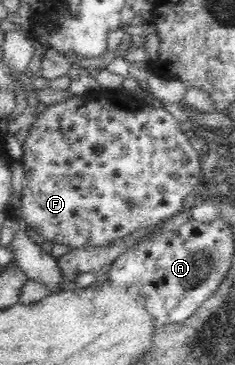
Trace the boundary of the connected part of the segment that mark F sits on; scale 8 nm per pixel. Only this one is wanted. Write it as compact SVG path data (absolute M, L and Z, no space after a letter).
M87 92L83 95L68 98L64 102L48 105L47 108L38 115L32 126L29 127L29 134L22 143L22 157L20 162L24 167L23 196L20 199L20 212L22 212L21 223L26 227L40 232L47 240L49 246L53 243L69 246L72 249L89 246L107 245L117 238L128 236L133 230L142 227L151 227L163 218L176 214L182 206L184 199L191 195L198 187L202 187L203 178L201 176L201 157L199 152L190 143L190 133L180 122L176 121L172 114L162 105L142 104L138 99L128 96L126 102L122 98L112 100L112 94L102 94L102 92Z

